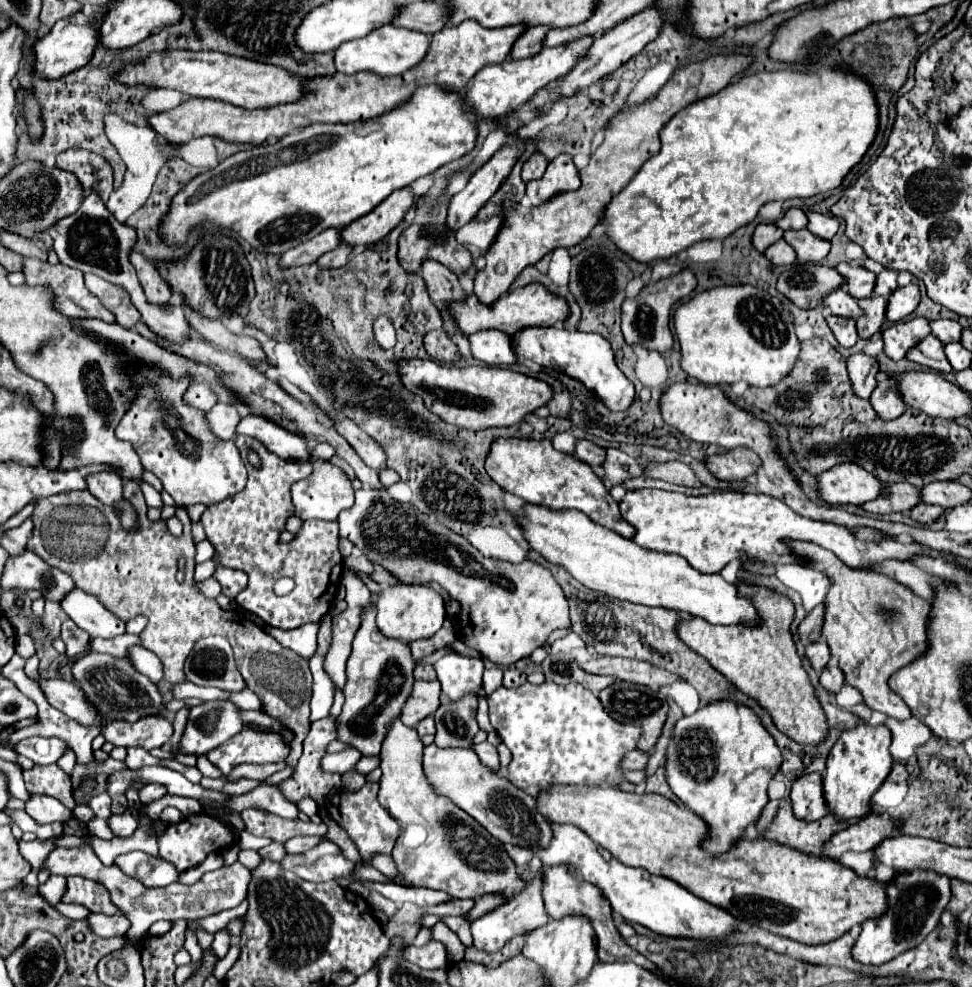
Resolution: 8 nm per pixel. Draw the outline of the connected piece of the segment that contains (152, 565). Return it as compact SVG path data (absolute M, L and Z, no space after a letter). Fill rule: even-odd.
M135 482L123 484L123 498L137 512L139 528L135 532L125 532L117 510L113 506L101 504L87 490L73 490L39 500L31 514L35 528L27 548L41 556L47 564L67 572L75 580L77 588L99 596L105 608L113 614L119 614L119 618L129 620L137 614L147 616L149 624L143 630L141 640L147 650L159 656L163 662L165 680L169 682L185 682L183 664L195 640L209 634L227 638L235 652L237 670L241 672L247 688L259 696L263 710L271 718L277 718L287 730L293 732L286 764L295 767L302 754L303 740L309 732L309 700L313 678L307 660L303 660L293 650L283 648L273 636L263 632L247 618L239 618L235 612L219 608L215 600L205 598L193 586L195 544L187 512L179 512L183 534L171 536L163 520L147 520L147 504L141 488ZM179 558L185 558L185 568L181 566L179 569Z

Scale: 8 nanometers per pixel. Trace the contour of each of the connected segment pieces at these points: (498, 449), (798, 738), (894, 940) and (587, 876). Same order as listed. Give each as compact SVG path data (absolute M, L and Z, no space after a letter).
M495 440L491 446L491 456L487 458L487 474L507 492L523 498L529 504L545 506L549 510L579 510L587 514L597 524L603 524L609 530L615 530L623 538L631 540L635 536L635 528L629 522L623 522L619 512L619 504L611 498L609 490L601 482L601 478L593 472L593 468L571 454L557 452L551 446L551 440Z
M739 586L739 594L749 598L759 616L759 626L713 626L707 620L691 618L679 622L679 638L697 654L709 660L709 664L721 672L731 684L735 684L741 692L755 698L769 714L773 716L775 726L795 740L797 744L817 746L827 738L827 718L815 694L815 688L801 664L797 654L791 622L795 618L793 602L781 594L775 594L767 588L757 586Z
M915 870L915 872L897 874L885 888L887 890L885 914L863 922L863 930L853 946L855 960L863 964L879 966L915 948L915 944L921 944L925 936L937 928L941 914L945 912L945 906L951 898L949 884L951 884L949 876L943 876L931 870Z
M549 822L553 838L547 848L541 848L537 852L539 860L545 866L553 864L571 864L577 868L579 876L597 888L603 890L603 896L611 902L611 908L619 912L627 922L639 922L647 926L649 930L663 934L663 936L685 936L685 938L709 938L713 942L721 942L725 936L729 936L733 930L737 930L739 920L733 920L731 914L727 914L723 908L713 906L691 892L687 892L683 886L669 878L653 876L643 868L631 868L621 864L617 858L611 858L609 862L603 860L603 856L597 852L591 838L579 830L573 824L555 824Z

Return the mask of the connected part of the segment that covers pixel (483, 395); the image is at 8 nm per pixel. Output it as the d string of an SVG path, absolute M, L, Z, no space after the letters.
M399 360L397 362L401 384L423 398L425 408L437 414L447 424L467 430L485 430L493 426L513 426L533 410L545 406L551 398L549 384L531 376L487 366L439 366L433 360Z

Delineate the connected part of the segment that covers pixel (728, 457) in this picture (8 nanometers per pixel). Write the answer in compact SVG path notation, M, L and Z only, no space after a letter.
M733 448L727 452L719 452L707 456L703 462L715 478L727 482L745 480L747 476L755 474L755 468L759 468L759 456L755 456L755 452L751 452L749 448Z

